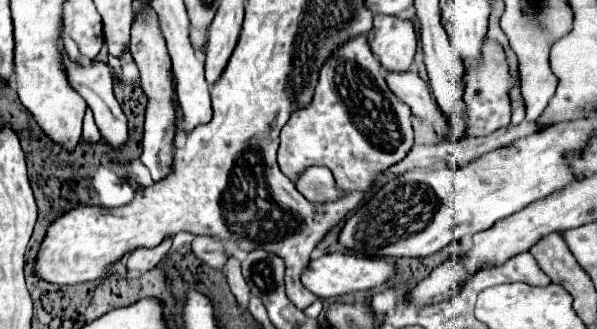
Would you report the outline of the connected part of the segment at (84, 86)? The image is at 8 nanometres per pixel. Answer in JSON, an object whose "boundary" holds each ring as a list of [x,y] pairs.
{"boundary":[[[67,58],[67,74],[71,78],[71,86],[75,86],[75,90],[79,90],[79,94],[85,98],[85,102],[89,104],[89,108],[95,114],[95,122],[101,130],[101,138],[109,144],[109,146],[121,146],[127,142],[127,118],[119,106],[119,102],[113,96],[111,90],[111,68],[103,62],[85,62],[83,66],[71,62]]]}

